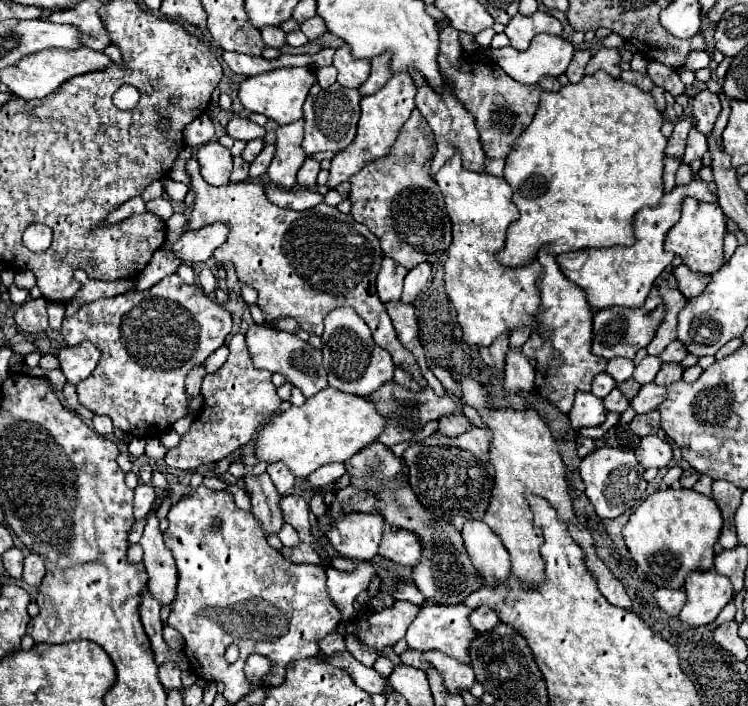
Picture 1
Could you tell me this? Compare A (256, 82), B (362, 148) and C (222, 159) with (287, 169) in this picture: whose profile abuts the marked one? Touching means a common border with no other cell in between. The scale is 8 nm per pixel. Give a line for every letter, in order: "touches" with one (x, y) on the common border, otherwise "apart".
A: touches (291, 122)
B: apart
C: apart

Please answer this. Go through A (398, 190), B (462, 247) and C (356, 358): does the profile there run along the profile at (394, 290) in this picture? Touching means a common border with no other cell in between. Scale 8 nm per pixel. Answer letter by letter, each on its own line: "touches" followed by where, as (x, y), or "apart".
A: touches (396, 261)
B: apart
C: apart

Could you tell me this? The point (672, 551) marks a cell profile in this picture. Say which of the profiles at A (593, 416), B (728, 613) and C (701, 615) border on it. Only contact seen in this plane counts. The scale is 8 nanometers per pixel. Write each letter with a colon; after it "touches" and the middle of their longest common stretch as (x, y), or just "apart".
A: apart
B: apart
C: touches (692, 571)

